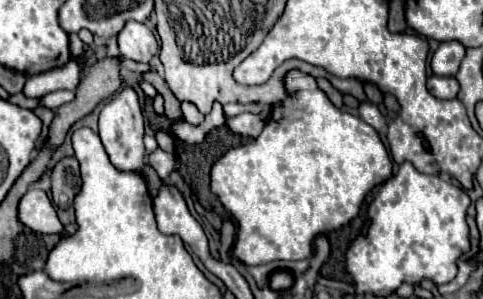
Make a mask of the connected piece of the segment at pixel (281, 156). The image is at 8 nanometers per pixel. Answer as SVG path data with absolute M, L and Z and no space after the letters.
M290 72L286 88L290 96L274 106L264 132L254 142L228 150L210 172L212 192L238 222L232 256L246 266L260 266L274 260L310 258L314 238L318 234L338 230L358 216L368 190L386 180L392 172L390 156L378 132L358 116L334 108L318 90L312 76Z

